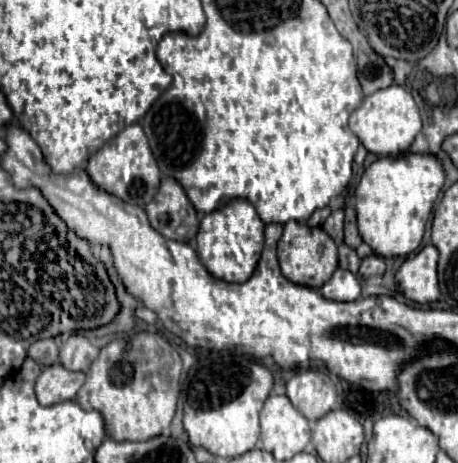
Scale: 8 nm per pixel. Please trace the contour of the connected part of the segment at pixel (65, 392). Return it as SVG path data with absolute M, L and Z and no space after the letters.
M54 363L42 369L36 381L36 397L42 405L70 401L76 397L84 379L86 379L86 373L74 373L66 369L62 363Z

